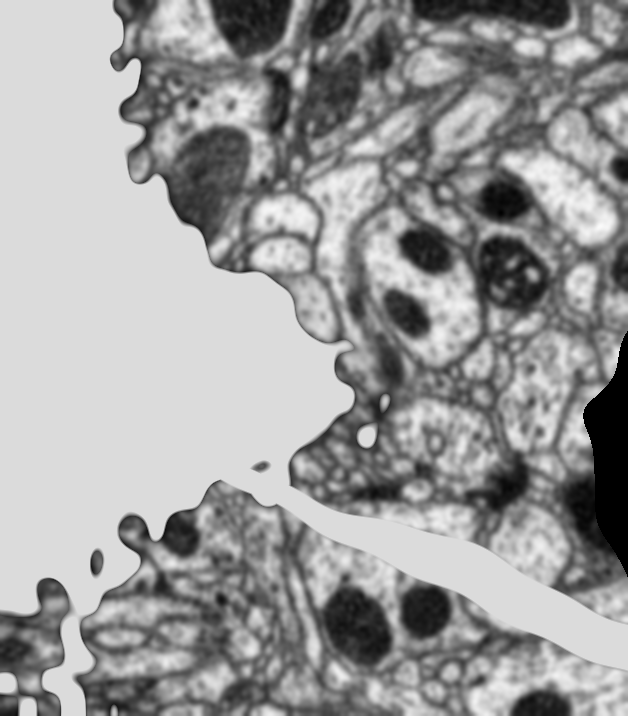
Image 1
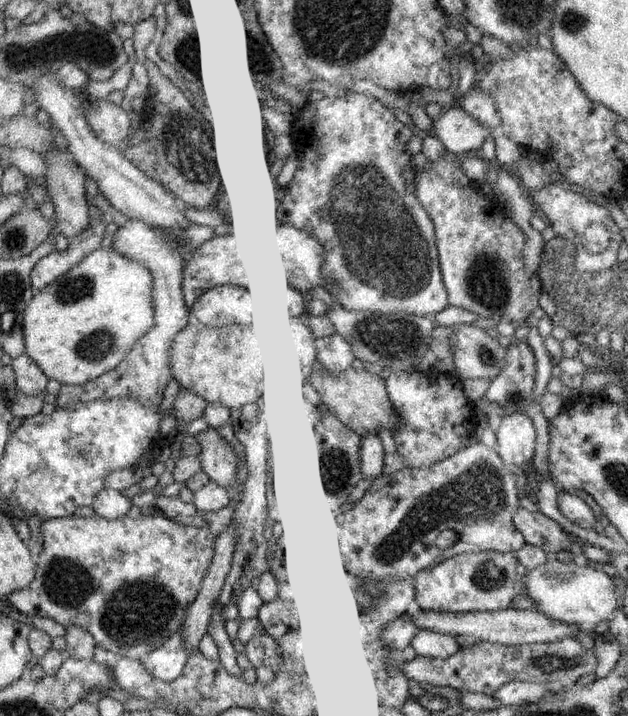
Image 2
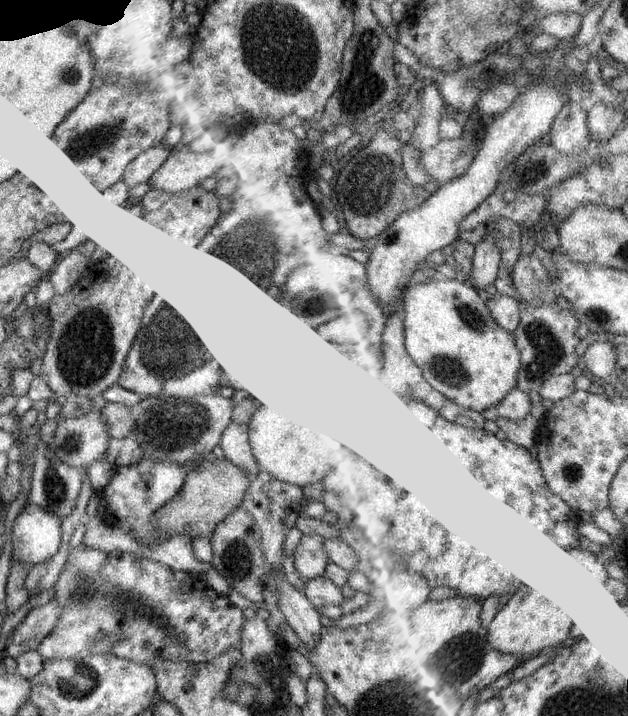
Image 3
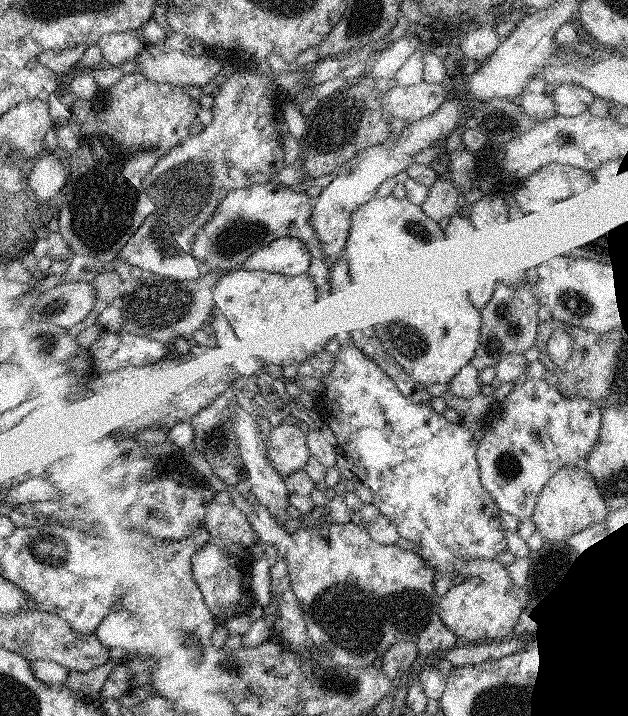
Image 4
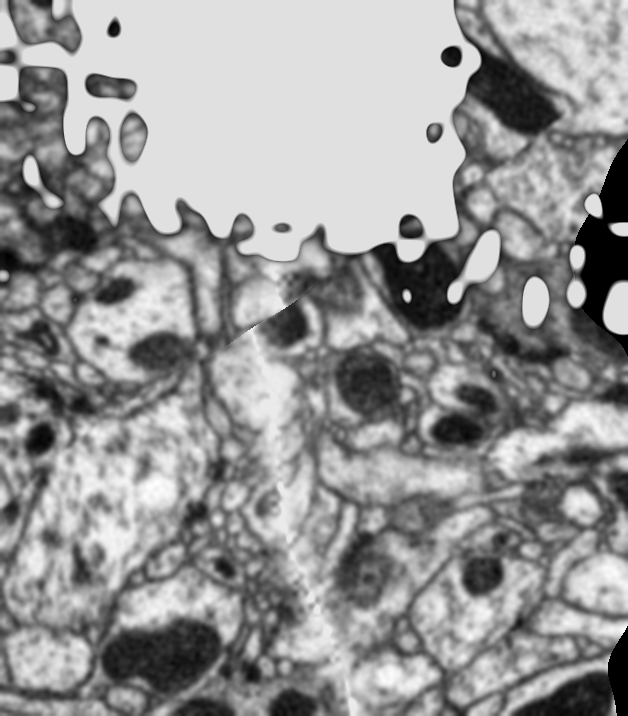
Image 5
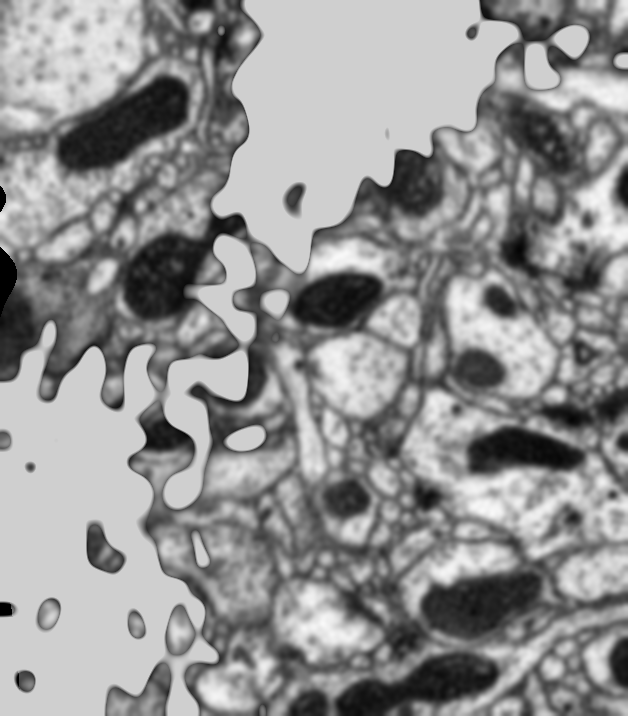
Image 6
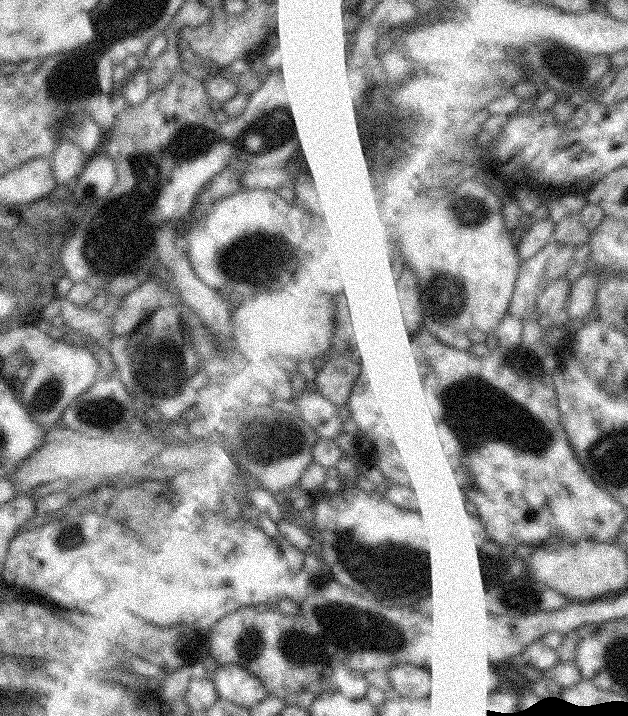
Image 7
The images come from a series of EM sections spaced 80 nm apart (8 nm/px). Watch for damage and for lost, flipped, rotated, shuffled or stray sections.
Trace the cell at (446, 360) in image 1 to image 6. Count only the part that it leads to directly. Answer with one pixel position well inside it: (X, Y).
(497, 345)

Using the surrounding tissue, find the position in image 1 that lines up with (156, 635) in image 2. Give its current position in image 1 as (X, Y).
(339, 645)

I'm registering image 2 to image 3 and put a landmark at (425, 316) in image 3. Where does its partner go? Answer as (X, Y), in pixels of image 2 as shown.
(135, 290)

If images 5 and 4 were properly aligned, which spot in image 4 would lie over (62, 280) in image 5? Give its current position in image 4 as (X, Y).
(453, 211)

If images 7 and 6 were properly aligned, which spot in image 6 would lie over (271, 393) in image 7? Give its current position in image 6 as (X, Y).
(335, 453)

